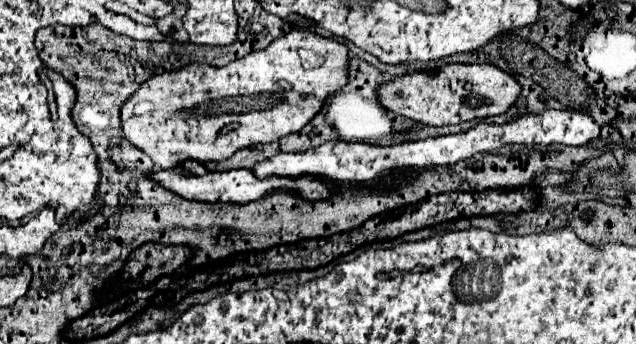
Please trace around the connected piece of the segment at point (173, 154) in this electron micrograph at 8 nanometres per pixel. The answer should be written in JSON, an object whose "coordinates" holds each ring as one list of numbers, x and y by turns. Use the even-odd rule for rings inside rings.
{"coordinates":[[293,30,289,34,273,40,265,50,257,50,241,60,235,60,223,68,207,64,189,64,177,72,167,72,149,78,141,88,121,106,121,122,125,138,151,156,157,168,173,168,183,160,227,160,239,148,253,144,275,142,291,132,299,132,325,104,329,96,339,92,349,82,349,50,345,44,323,38,315,32],[299,48,311,48,317,56,323,58,321,68,305,70,299,62]]}

